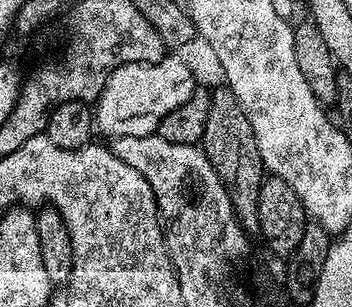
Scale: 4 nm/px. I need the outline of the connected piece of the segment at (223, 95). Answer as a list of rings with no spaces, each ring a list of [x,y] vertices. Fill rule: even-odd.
[[[226,86],[213,87],[210,98],[210,118],[206,118],[206,130],[202,147],[208,155],[208,161],[214,166],[224,183],[224,189],[236,210],[236,219],[241,228],[249,234],[259,233],[258,194],[262,190],[262,182],[266,178],[266,169],[262,162],[262,154],[258,154],[258,142],[254,138],[254,126],[250,126],[250,118],[242,110],[238,98]]]

